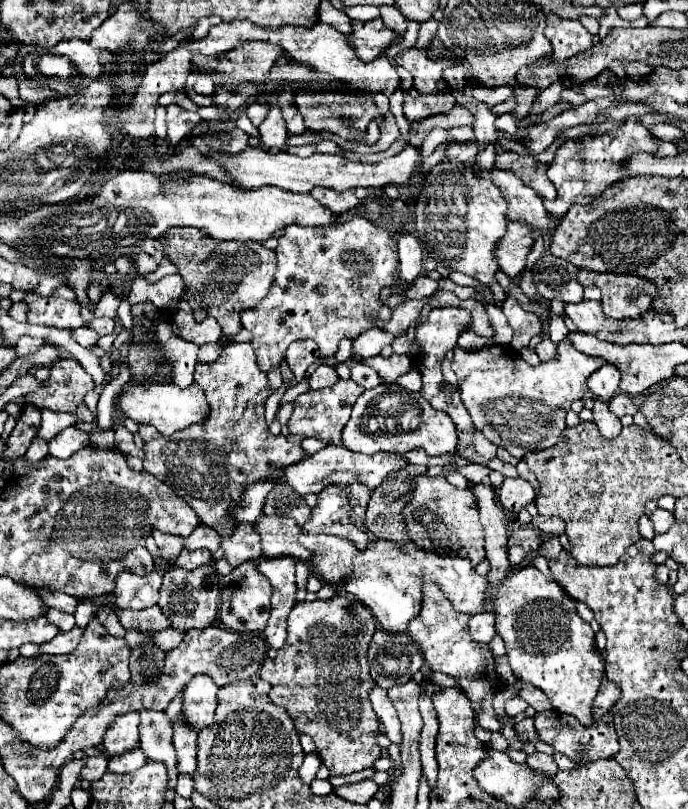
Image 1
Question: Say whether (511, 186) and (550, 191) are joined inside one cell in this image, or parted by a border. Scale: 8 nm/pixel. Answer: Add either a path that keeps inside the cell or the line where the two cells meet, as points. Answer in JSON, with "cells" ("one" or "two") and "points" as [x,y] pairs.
{"cells":"two","points":[[496,167],[498,170],[513,172],[526,186],[529,186],[543,199]]}

